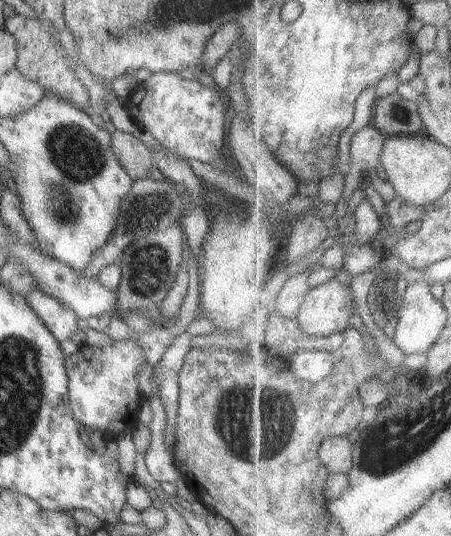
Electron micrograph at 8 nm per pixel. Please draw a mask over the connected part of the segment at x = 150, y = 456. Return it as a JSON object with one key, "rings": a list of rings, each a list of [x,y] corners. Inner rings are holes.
{"rings":[[[152,394],[147,400],[154,416],[149,425],[151,442],[145,454],[145,464],[151,476],[158,482],[174,483],[181,478],[181,474],[172,452],[168,452],[164,444],[166,412],[159,396]]]}

